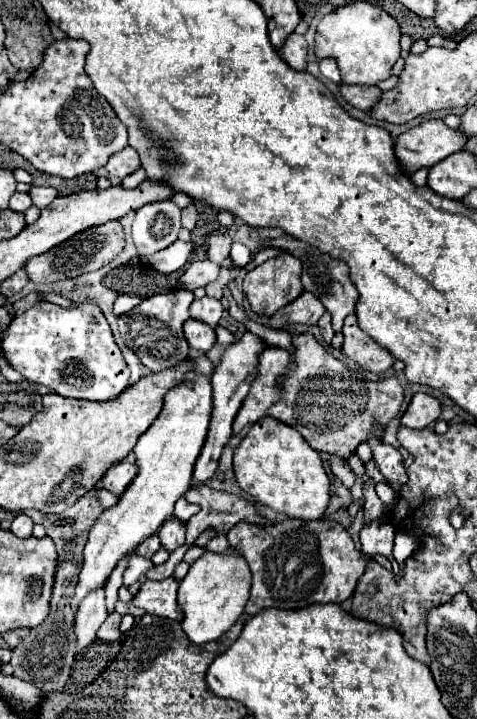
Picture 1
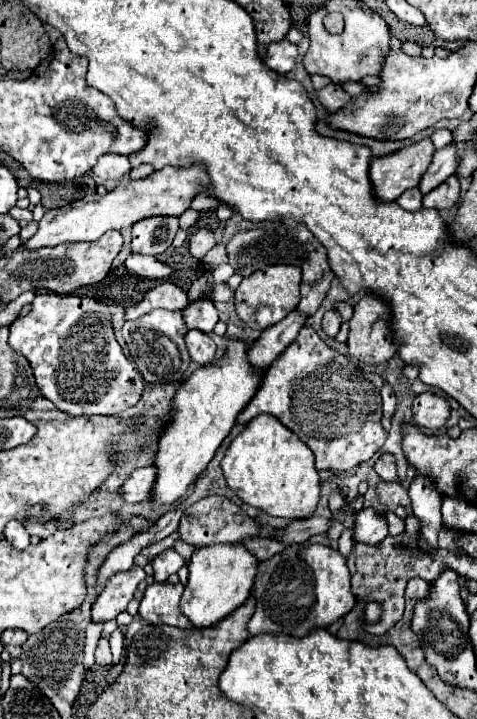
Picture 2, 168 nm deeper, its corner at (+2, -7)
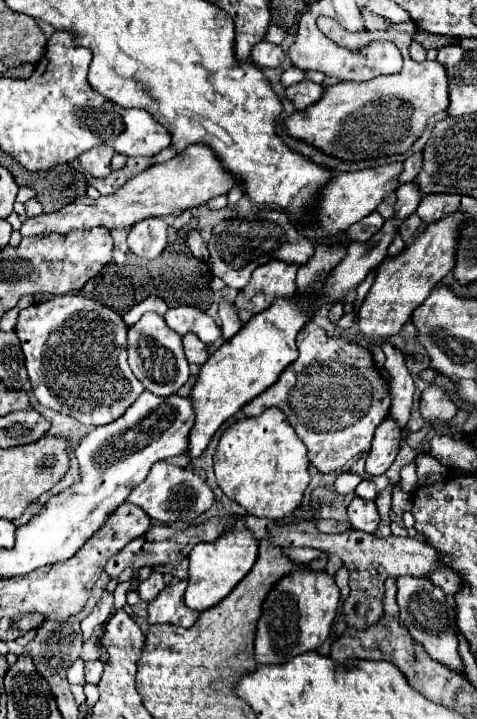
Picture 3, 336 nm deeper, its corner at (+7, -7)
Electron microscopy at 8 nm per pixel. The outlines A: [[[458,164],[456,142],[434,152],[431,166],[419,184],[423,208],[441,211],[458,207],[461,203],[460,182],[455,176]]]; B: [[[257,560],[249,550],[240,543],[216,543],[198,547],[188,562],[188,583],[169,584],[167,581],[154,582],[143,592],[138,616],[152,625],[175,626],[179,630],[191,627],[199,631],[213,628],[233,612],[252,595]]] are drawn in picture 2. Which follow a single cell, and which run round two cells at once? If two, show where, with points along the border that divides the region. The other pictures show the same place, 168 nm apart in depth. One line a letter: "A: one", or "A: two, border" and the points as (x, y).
A: two, border (454, 175), (446, 177), (423, 194)
B: two, border (184, 586), (178, 606), (191, 626)

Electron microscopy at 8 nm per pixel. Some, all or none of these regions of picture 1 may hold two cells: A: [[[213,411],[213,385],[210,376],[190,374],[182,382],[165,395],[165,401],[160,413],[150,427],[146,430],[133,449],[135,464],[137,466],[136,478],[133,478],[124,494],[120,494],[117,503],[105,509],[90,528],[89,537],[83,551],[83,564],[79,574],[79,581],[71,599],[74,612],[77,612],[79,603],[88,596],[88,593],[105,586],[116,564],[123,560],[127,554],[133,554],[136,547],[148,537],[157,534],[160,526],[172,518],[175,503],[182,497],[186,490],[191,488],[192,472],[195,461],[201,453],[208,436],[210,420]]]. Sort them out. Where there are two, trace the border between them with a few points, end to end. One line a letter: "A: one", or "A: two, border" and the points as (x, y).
A: one

